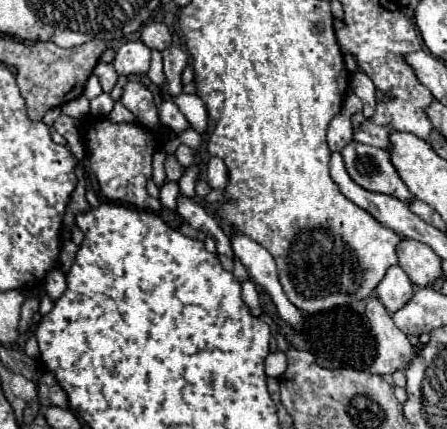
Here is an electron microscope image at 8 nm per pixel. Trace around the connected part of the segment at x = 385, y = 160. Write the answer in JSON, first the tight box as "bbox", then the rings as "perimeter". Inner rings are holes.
{"bbox":[342,141,416,203],"perimeter":[[[352,141],[342,149],[342,155],[348,175],[360,187],[396,197],[402,203],[412,203],[416,199],[400,179],[396,167],[392,165],[388,149],[378,149]]]}

